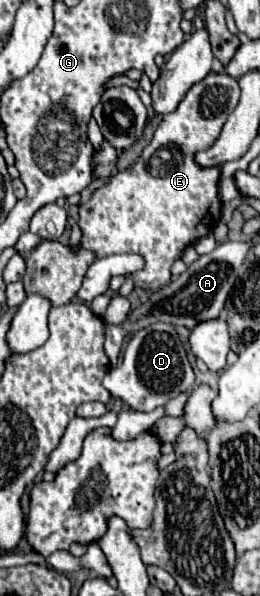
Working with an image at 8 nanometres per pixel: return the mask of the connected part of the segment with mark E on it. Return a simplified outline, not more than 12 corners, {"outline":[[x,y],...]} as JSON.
{"outline":[[211,71],[135,165],[79,205],[85,249],[139,253],[159,291],[215,227],[219,167],[193,163],[239,101]]}

